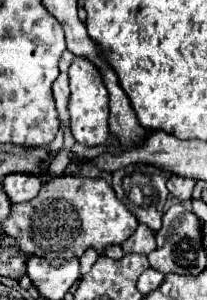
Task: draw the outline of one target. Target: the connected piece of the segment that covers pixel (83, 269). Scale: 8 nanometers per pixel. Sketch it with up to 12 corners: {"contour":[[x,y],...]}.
{"contour":[[88,248],[80,260],[80,277],[86,275],[98,258]]}

